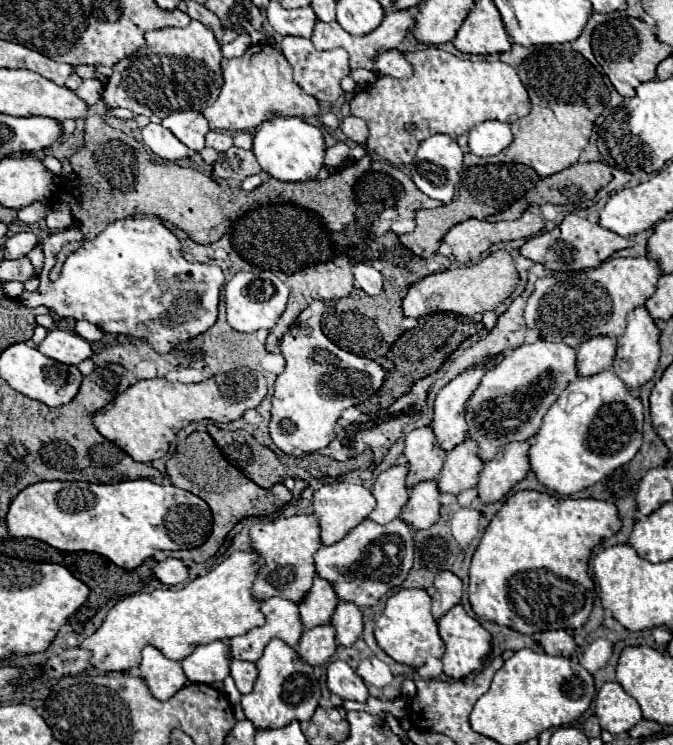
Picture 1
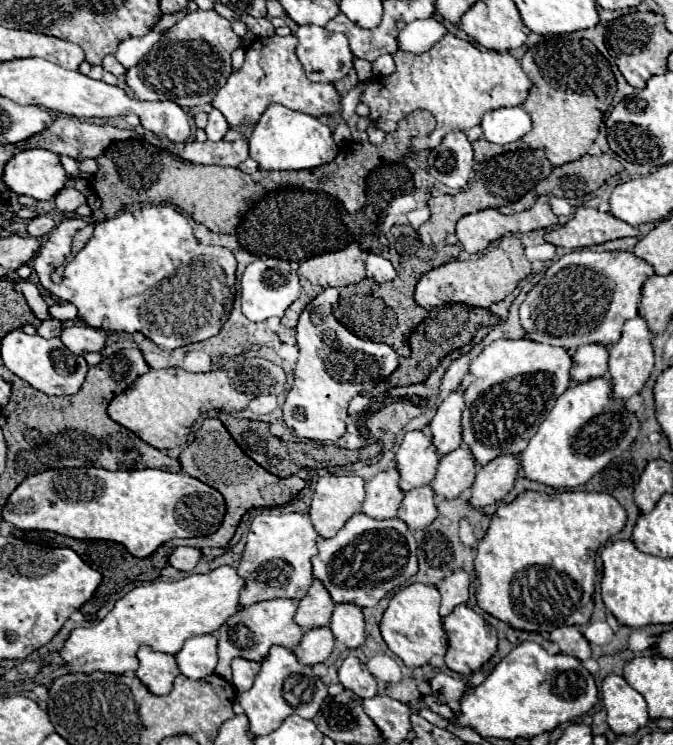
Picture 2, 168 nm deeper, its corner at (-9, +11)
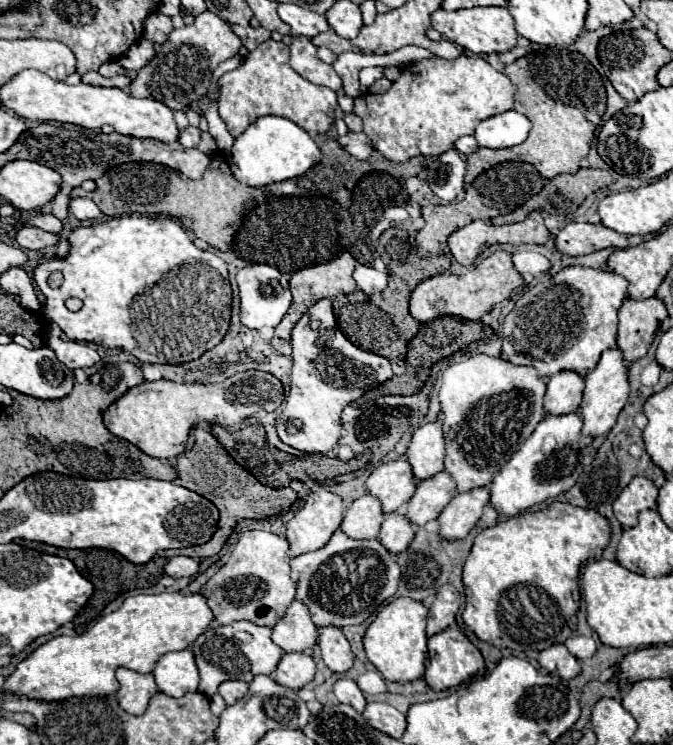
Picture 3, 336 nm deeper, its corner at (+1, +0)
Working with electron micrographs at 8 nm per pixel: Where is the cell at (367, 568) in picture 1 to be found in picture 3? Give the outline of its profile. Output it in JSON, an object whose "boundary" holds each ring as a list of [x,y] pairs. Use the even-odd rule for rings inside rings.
{"boundary":[[[336,531],[324,547],[294,557],[290,567],[290,577],[298,583],[296,599],[308,607],[316,627],[360,625],[378,605],[396,593],[400,583],[396,557],[388,553],[378,539],[356,541],[342,531]]]}

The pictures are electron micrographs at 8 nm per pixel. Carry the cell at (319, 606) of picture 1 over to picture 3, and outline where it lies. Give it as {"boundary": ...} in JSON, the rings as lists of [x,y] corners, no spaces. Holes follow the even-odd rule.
{"boundary":[[[294,601],[288,607],[286,615],[272,629],[272,641],[286,653],[302,653],[316,645],[316,625],[306,605]]]}

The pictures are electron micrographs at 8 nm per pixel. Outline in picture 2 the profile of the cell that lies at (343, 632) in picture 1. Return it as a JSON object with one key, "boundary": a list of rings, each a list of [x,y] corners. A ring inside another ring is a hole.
{"boundary":[[[336,604],[330,628],[338,642],[346,644],[348,648],[358,648],[366,638],[362,608],[356,604]]]}

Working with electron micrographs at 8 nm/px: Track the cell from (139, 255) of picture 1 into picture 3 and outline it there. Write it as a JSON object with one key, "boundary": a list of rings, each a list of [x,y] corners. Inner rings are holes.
{"boundary":[[[122,215],[122,217],[114,217],[114,219],[108,219],[108,221],[102,221],[102,223],[90,223],[90,225],[80,225],[76,227],[70,237],[70,253],[64,257],[64,259],[46,259],[44,263],[40,263],[36,269],[34,269],[34,281],[36,285],[40,287],[40,291],[44,293],[46,297],[46,303],[44,303],[44,315],[48,319],[52,319],[52,323],[56,323],[64,335],[72,341],[92,341],[96,345],[102,345],[106,349],[114,349],[114,347],[120,347],[120,349],[126,349],[130,351],[138,361],[142,363],[166,363],[166,365],[180,365],[180,363],[188,363],[188,361],[194,361],[198,357],[202,357],[206,351],[214,349],[226,335],[228,331],[228,325],[230,325],[230,307],[232,307],[232,289],[230,289],[230,281],[228,281],[228,271],[226,271],[226,263],[210,253],[210,251],[202,251],[198,249],[188,233],[182,229],[182,225],[170,217],[142,217],[142,215]],[[54,271],[62,271],[64,275],[64,283],[58,287],[58,289],[50,289],[46,279],[50,273]],[[70,297],[78,297],[82,301],[82,307],[78,311],[70,311],[66,307],[66,301]]]}

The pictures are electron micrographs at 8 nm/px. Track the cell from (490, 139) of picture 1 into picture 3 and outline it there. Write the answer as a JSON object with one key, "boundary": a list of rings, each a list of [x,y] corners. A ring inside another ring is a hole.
{"boundary":[[[506,111],[494,117],[488,117],[476,127],[476,141],[480,147],[488,149],[504,149],[514,147],[526,141],[530,133],[530,119],[518,111]]]}

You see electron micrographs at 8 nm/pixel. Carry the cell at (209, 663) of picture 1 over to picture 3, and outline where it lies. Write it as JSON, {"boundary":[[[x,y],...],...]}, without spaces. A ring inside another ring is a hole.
{"boundary":[[[188,649],[162,655],[152,675],[156,679],[160,693],[170,697],[182,697],[188,691],[196,691],[200,681],[194,655]]]}

